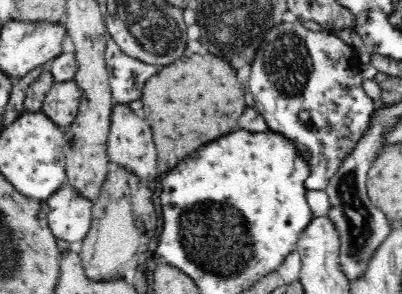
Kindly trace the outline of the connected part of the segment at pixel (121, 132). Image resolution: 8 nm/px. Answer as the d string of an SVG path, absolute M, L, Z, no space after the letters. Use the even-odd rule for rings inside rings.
M113 102L110 118L107 155L111 164L122 165L134 172L144 183L148 184L156 176L156 148L152 142L152 132L146 120L135 114L128 103Z

